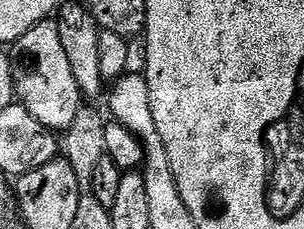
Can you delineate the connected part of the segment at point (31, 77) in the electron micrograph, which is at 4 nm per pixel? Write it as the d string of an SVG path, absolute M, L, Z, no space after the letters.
M51 19L44 20L36 28L31 28L23 38L18 41L19 47L24 48L48 48L44 52L44 60L40 60L36 64L37 72L20 72L17 82L16 91L18 93L19 103L26 106L26 110L30 110L30 114L34 114L34 118L38 118L38 122L42 122L42 126L53 130L67 130L74 122L74 118L78 118L82 107L82 97L78 88L78 81L74 78L74 73L70 68L70 62L67 61L66 52L60 45L57 25Z

